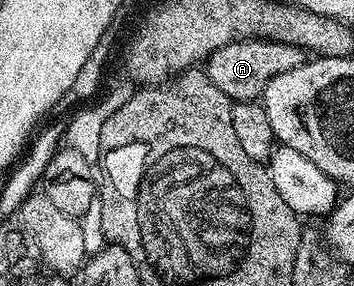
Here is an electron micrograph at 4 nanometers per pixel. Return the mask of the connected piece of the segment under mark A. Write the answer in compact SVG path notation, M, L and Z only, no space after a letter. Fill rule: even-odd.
M238 39L234 43L221 45L206 59L205 70L209 81L221 89L233 101L255 101L260 98L267 82L277 73L297 69L305 61L304 48L291 43L280 43L278 39Z

